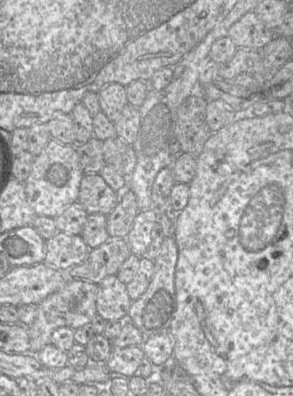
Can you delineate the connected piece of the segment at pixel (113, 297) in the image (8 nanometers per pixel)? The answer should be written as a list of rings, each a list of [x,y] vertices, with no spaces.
[[[111,275],[98,284],[97,313],[107,321],[126,321],[132,300],[117,275]]]

